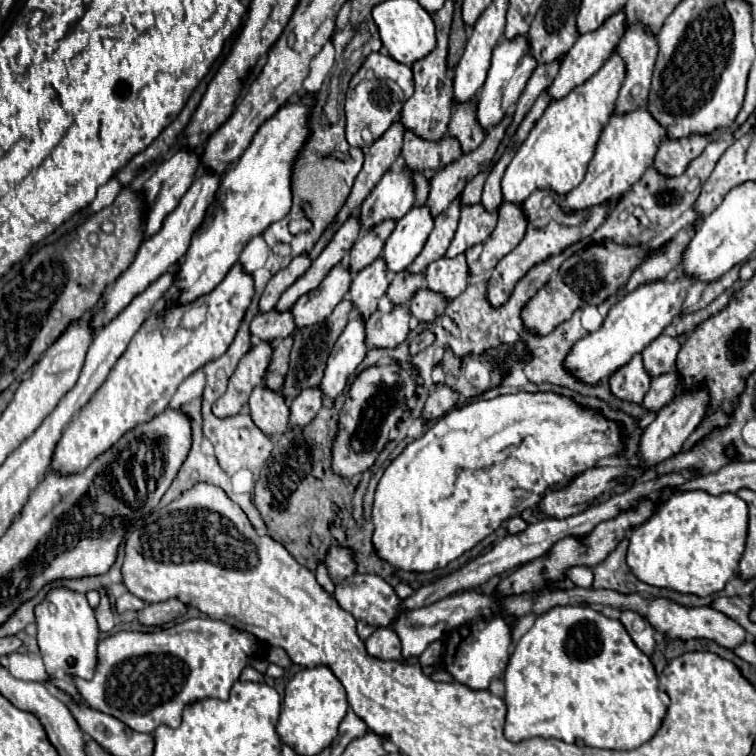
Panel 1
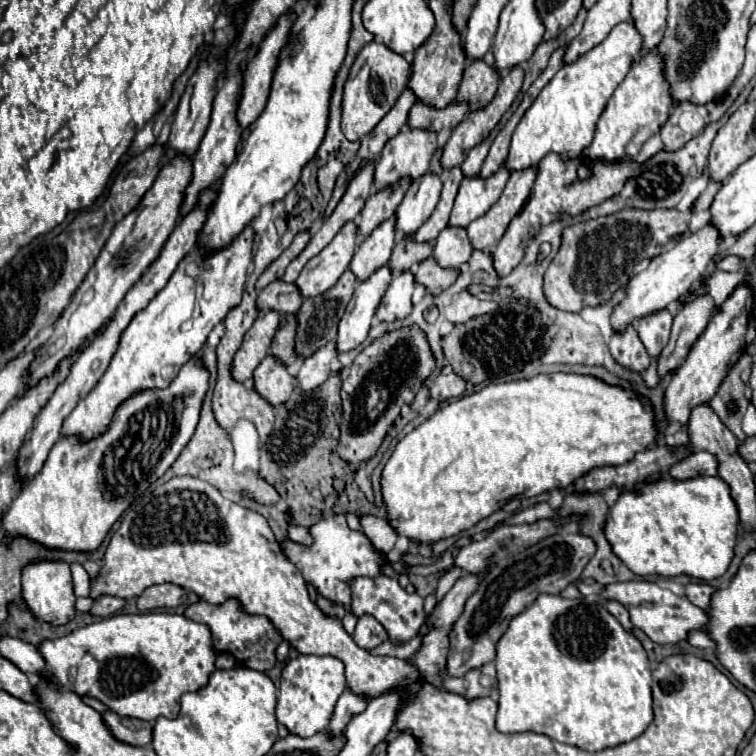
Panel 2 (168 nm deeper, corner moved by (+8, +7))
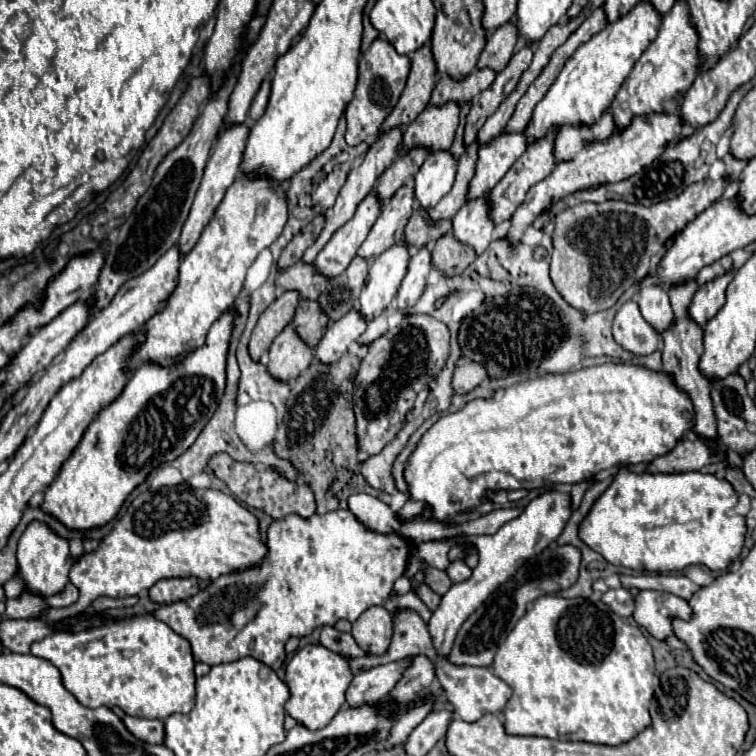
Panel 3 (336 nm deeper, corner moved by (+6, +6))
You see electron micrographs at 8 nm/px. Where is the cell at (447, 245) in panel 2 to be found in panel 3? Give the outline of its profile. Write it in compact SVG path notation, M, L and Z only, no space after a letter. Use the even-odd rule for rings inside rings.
M485 197L463 205L459 209L459 213L453 217L453 225L451 225L453 237L459 243L475 249L477 255L481 255L487 249L487 245L491 243L493 229L495 229L495 225L491 223L491 219L487 215Z

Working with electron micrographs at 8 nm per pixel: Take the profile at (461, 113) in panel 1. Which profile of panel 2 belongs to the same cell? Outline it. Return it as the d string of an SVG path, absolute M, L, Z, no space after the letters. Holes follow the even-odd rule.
M485 58L471 60L465 68L465 76L457 92L457 102L469 102L471 110L489 104L489 100L497 92L501 80L499 76L501 74Z

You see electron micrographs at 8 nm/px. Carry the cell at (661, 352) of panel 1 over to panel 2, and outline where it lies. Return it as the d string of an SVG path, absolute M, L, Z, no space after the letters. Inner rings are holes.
M667 308L657 310L657 312L653 312L645 318L635 320L633 326L637 328L639 338L645 344L649 356L659 356L661 350L665 348L665 344L669 342L671 322L673 322L673 316L669 314Z

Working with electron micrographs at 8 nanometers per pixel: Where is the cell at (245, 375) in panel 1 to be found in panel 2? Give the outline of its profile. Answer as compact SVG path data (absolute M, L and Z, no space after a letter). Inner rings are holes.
M267 310L261 314L263 316L259 316L245 334L245 340L233 360L233 378L241 382L249 380L253 376L253 370L259 366L259 362L269 354L271 340L279 326L277 310Z

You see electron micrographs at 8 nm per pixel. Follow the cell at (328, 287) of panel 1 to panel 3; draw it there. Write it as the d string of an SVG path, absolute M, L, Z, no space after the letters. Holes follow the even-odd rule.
M367 195L359 203L353 219L347 221L343 227L339 227L329 239L329 243L323 247L323 251L317 255L313 263L315 271L323 273L323 277L327 279L339 277L339 273L343 273L343 269L347 269L347 265L357 255L357 249L369 235L379 213L381 203L377 201L375 195Z

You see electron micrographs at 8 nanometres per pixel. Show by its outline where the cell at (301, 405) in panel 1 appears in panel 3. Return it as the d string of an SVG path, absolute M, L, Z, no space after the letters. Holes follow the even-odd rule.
M355 309L349 311L343 319L327 329L315 349L315 359L323 365L335 365L347 353L347 347L365 331L365 327L367 323L361 319L361 315Z

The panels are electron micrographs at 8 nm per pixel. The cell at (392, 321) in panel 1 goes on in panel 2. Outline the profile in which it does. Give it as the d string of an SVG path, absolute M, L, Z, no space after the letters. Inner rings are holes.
M411 270L393 274L393 280L377 308L377 318L381 322L401 320L411 312L411 296L415 290L415 276Z

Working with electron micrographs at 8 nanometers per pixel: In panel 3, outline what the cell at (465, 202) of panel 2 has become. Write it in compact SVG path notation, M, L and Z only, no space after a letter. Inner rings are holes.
M501 133L491 143L479 147L479 159L477 159L475 175L469 183L467 203L491 191L505 177L511 165L525 153L525 149L527 145L523 133L515 133L515 135Z

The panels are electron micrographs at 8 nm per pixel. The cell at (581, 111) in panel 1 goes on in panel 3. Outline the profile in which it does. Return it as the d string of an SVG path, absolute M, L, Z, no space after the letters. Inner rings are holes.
M645 1L635 5L635 21L617 19L607 25L603 31L593 35L587 43L583 43L565 63L555 83L549 87L547 95L537 103L531 121L525 127L527 145L543 139L553 127L579 127L579 125L595 125L601 115L609 109L613 97L617 95L621 83L647 49L647 45L657 37L661 25L659 13Z

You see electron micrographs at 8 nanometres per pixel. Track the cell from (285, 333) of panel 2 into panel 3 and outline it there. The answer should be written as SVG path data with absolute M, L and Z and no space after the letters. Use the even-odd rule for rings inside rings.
M303 299L291 319L291 327L295 329L295 333L299 333L299 339L311 345L311 349L317 347L325 331L325 325L327 325L327 317L321 313L317 301Z

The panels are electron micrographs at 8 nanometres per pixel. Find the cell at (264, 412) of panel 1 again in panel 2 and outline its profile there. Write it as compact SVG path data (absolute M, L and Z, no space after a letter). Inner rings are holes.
M267 354L255 368L253 380L257 392L261 392L273 406L281 406L297 386L297 378L291 376L283 362L273 354Z

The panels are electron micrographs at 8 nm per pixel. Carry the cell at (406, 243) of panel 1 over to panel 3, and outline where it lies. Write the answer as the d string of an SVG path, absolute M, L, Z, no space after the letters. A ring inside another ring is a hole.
M449 151L429 153L419 173L415 175L415 199L421 209L429 211L441 197L445 197L453 185L457 161Z

